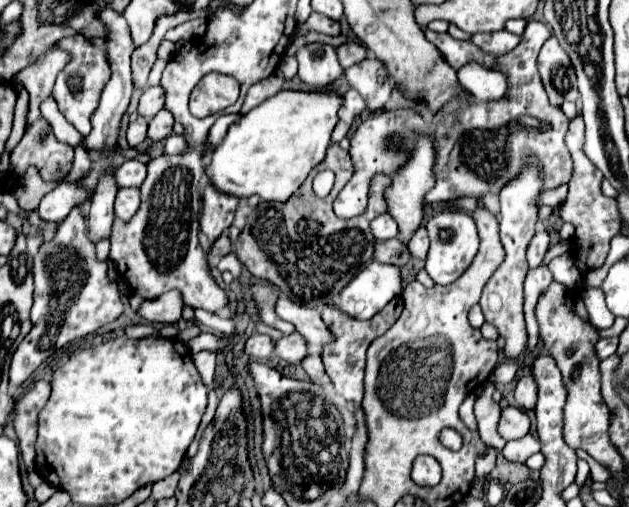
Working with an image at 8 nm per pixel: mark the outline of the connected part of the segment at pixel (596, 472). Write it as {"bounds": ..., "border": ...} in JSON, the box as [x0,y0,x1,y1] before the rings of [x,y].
{"bounds":[578,450,610,482],"border":[[[578,450],[578,456],[590,464],[590,476],[592,476],[592,482],[608,482],[608,480],[610,480],[610,472],[608,472],[604,466],[600,466],[588,452]]]}

